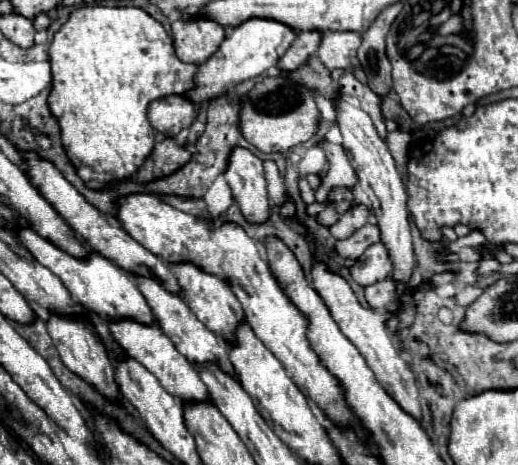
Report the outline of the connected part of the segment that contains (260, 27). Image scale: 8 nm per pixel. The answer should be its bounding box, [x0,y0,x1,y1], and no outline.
[185,18,297,104]

